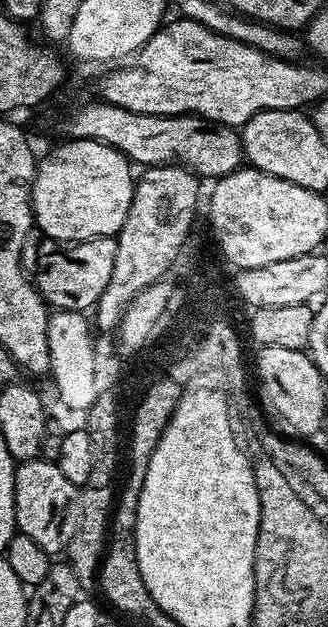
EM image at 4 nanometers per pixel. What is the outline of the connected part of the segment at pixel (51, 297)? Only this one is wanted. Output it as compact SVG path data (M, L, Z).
M93 237L87 241L54 243L49 247L51 249L42 249L35 255L34 273L32 269L34 287L41 293L42 300L51 310L93 310L104 287L108 287L112 279L117 240L114 237Z

